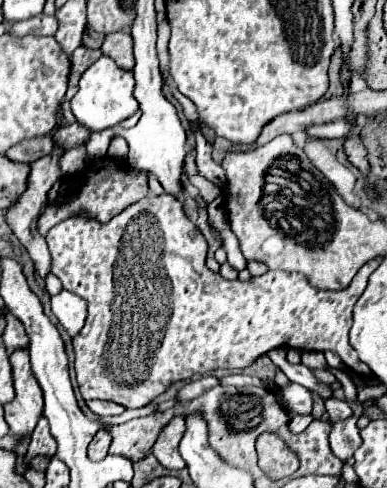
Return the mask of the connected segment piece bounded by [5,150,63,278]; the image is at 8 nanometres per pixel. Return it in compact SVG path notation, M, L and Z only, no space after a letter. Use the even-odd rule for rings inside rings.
M55 150L51 156L45 156L45 158L39 158L31 164L31 172L29 172L29 180L27 180L27 190L23 190L19 194L19 198L5 210L5 218L7 218L7 224L11 226L13 234L21 240L21 244L27 248L29 256L33 258L35 262L35 268L37 272L45 278L49 274L49 264L51 264L51 258L49 258L49 250L47 250L47 244L45 244L45 238L41 238L37 234L37 218L41 214L41 210L47 206L47 192L51 190L51 186L61 178L59 174L59 166L57 166L57 160L61 156L63 150Z

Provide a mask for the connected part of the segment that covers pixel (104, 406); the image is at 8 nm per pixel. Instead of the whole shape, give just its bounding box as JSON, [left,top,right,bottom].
[86,400,125,417]

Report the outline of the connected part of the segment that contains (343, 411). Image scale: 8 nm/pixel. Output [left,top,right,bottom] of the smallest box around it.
[325,398,353,422]

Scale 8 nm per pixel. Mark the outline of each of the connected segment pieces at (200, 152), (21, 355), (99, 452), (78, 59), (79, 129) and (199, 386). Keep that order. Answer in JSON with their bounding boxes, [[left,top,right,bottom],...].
[[189,122,225,187],[3,350,43,438],[87,430,111,460],[69,46,101,84],[53,124,89,150],[177,376,219,404]]

